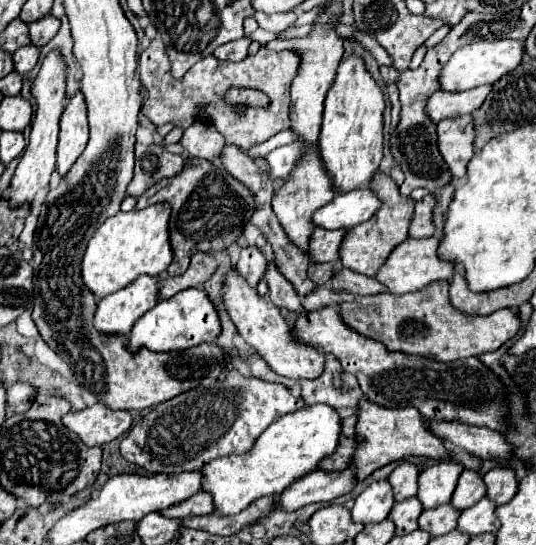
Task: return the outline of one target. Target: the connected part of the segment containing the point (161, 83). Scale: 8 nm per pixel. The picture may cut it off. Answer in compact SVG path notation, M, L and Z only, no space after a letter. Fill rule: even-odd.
M154 38L146 50L140 54L138 62L138 78L142 80L144 88L148 90L148 98L142 106L142 114L156 126L160 124L174 124L176 128L188 128L200 108L206 110L208 118L216 126L216 130L226 138L228 144L236 144L242 150L250 150L276 132L286 130L290 126L290 84L300 68L300 56L294 50L284 52L270 52L262 46L258 54L248 55L242 62L224 62L216 56L206 56L204 60L196 62L182 80L176 80L170 74L170 62L164 52L164 42ZM228 86L248 86L264 90L270 96L270 108L248 108L244 114L236 114L232 106L226 106L222 96Z

